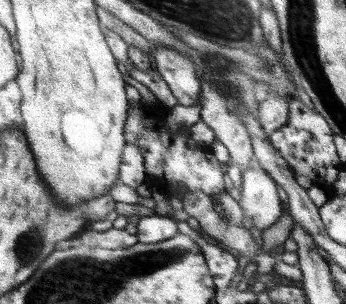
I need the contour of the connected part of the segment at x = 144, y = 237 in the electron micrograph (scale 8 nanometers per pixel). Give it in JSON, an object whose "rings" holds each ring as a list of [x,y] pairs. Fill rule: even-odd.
{"rings":[[[151,215],[148,217],[136,218],[139,243],[155,244],[163,240],[172,239],[180,234],[177,230],[177,220],[172,216]]]}

